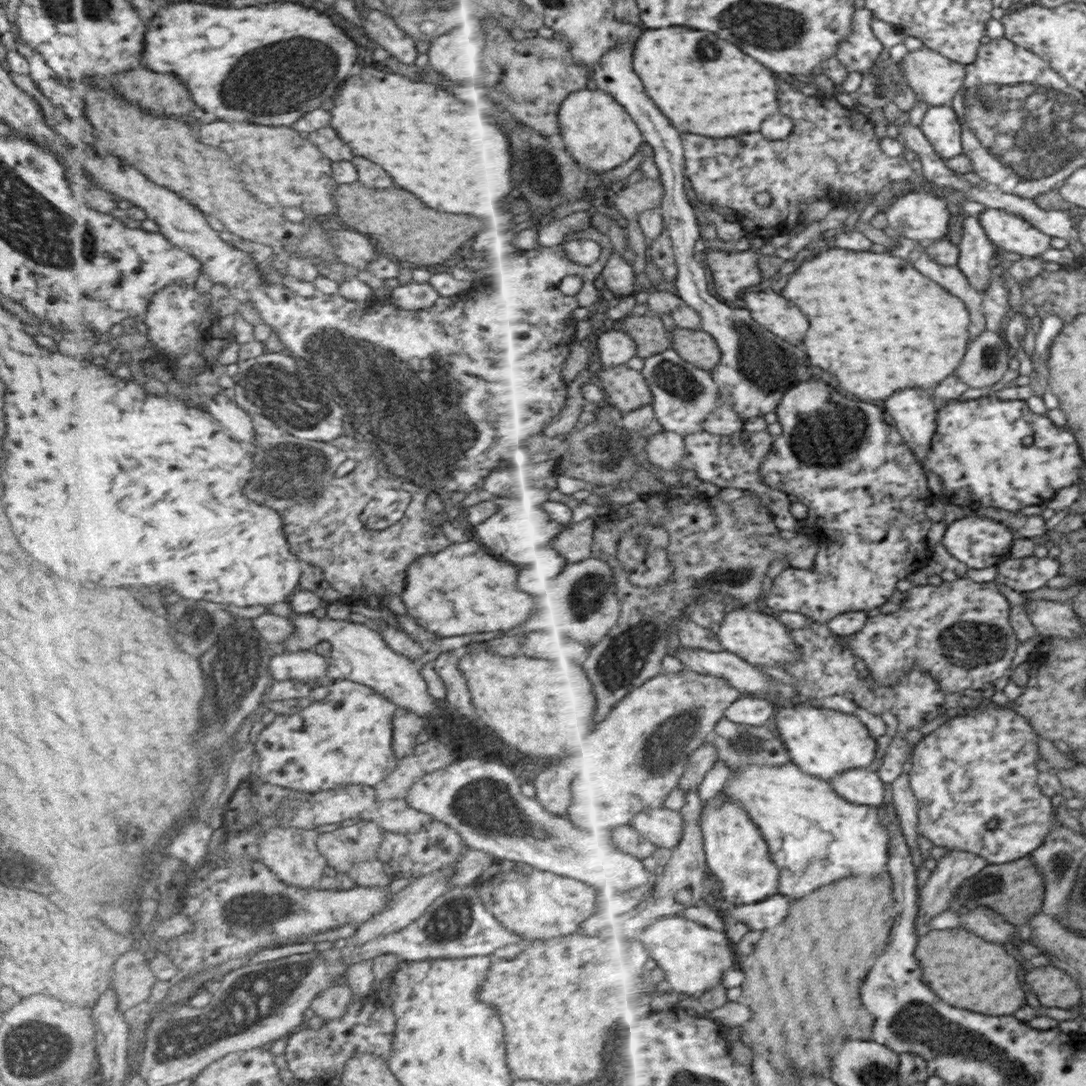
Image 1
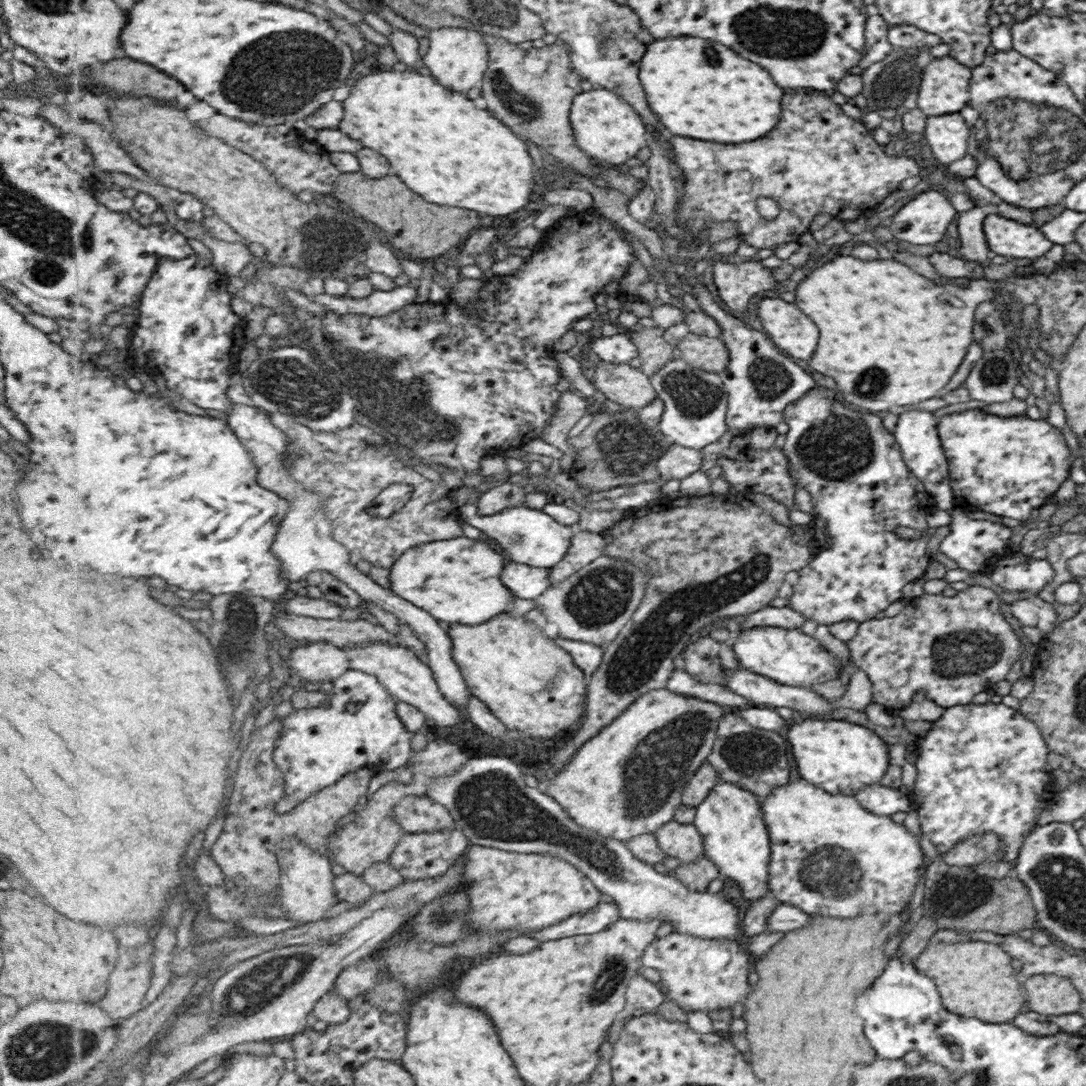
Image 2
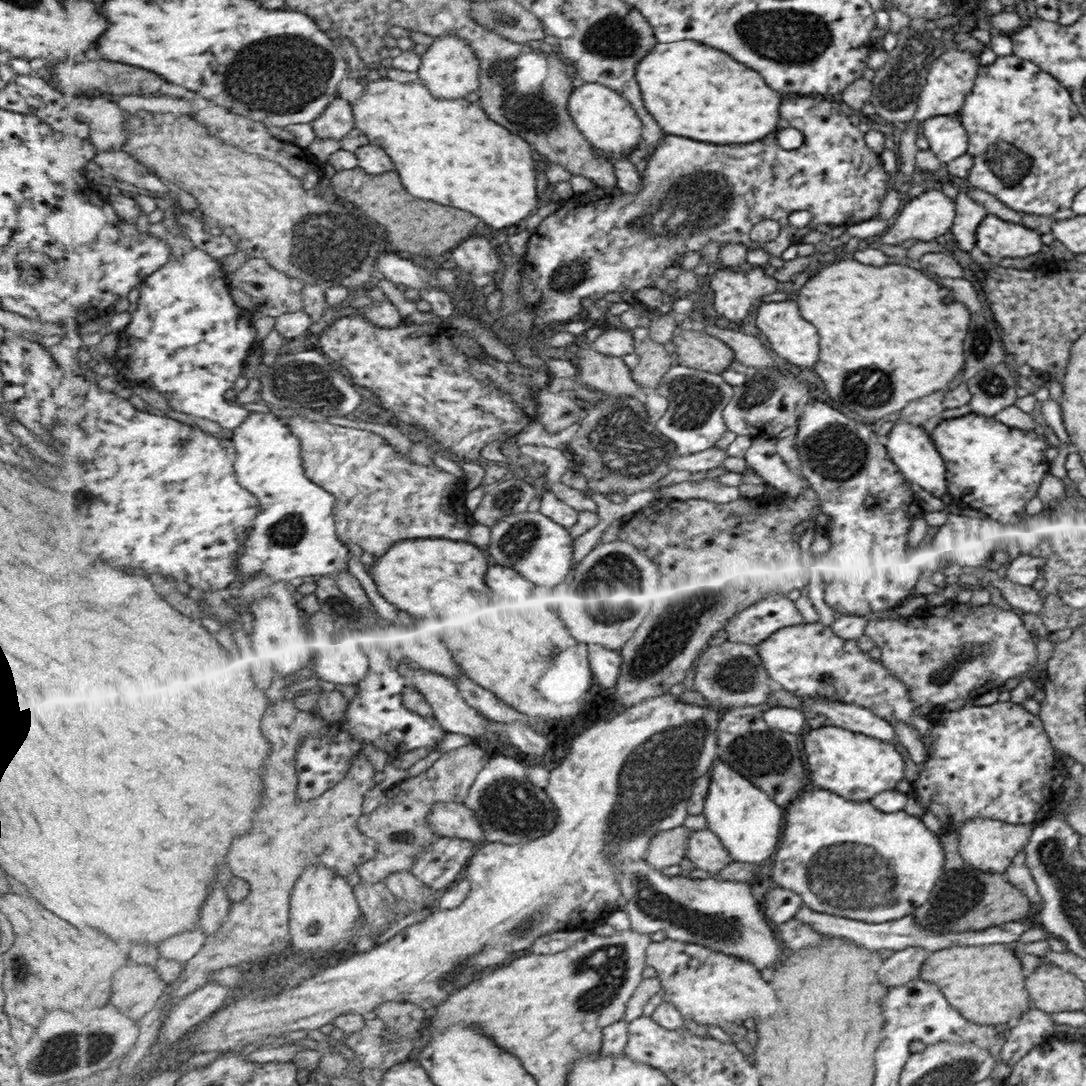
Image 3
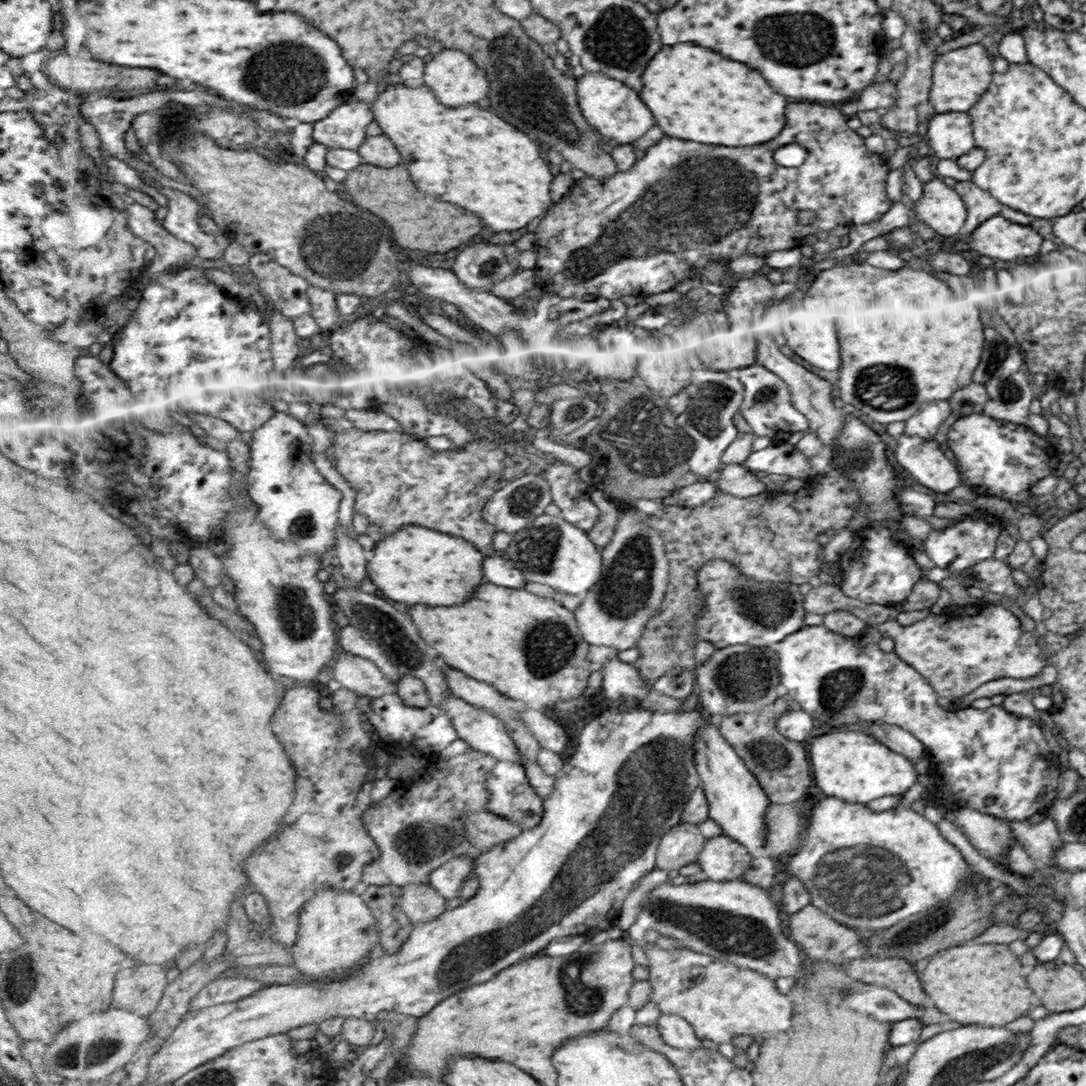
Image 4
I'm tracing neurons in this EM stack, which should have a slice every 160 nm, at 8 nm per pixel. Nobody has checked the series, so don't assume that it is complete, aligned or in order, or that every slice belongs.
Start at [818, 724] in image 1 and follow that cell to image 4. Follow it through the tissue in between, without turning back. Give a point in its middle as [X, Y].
[856, 768]

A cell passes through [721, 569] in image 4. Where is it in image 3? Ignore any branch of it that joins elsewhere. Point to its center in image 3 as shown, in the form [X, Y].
[752, 625]

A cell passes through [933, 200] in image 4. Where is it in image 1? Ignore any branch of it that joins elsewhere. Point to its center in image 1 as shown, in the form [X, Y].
[917, 216]

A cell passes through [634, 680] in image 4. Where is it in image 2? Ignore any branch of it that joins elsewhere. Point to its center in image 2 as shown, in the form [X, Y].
[589, 656]

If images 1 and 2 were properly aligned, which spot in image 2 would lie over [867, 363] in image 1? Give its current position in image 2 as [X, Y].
[868, 369]

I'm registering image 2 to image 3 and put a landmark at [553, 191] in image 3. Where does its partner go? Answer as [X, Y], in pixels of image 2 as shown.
[559, 190]

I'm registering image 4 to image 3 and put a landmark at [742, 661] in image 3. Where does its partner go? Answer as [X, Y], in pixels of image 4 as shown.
[741, 661]

